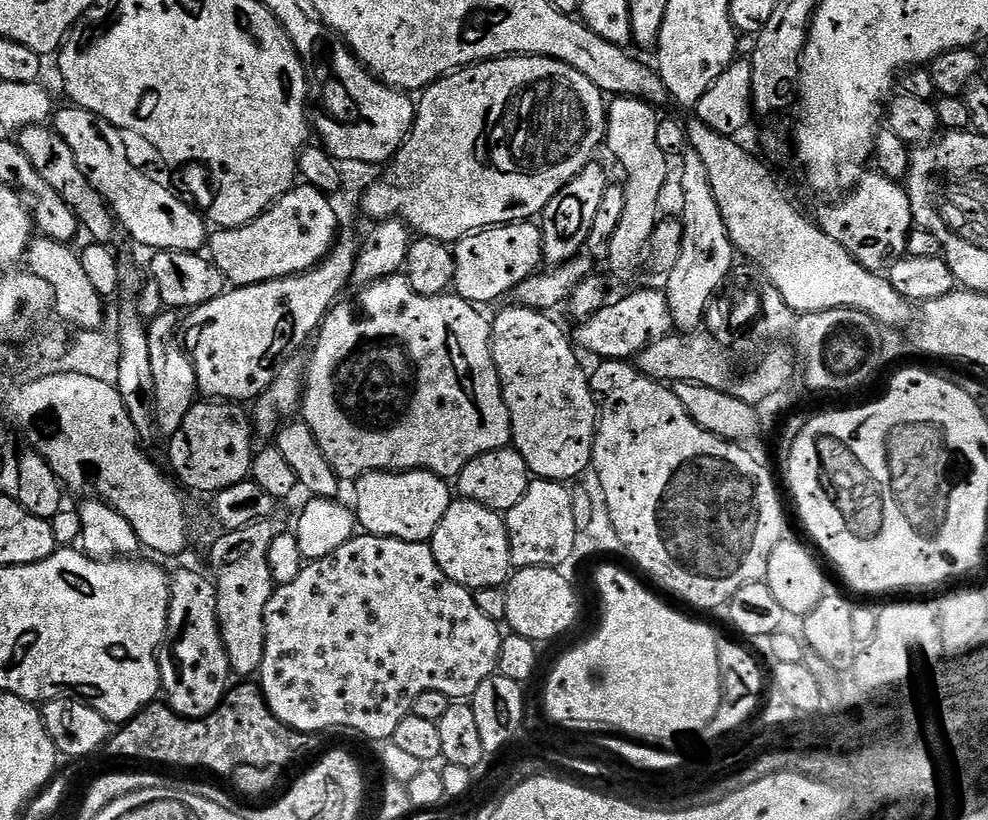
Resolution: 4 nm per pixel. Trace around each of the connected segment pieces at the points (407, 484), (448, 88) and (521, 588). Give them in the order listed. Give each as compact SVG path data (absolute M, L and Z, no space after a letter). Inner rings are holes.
M423 470L368 472L355 481L354 488L356 488L355 518L367 535L398 538L419 544L431 541L434 530L438 530L438 522L442 522L446 510L454 499L453 489L445 477Z
M502 56L495 60L482 60L478 64L470 64L466 68L459 69L454 72L449 72L447 76L443 76L440 80L436 80L429 88L423 89L422 95L418 100L418 107L416 110L416 121L412 123L412 131L408 133L408 139L404 141L404 145L396 153L394 159L383 169L382 175L379 178L373 179L372 184L368 188L368 193L361 198L360 204L364 207L364 212L369 216L369 221L375 222L378 220L391 220L399 218L408 225L409 229L417 237L424 237L426 239L439 240L441 242L455 242L460 240L463 236L470 236L473 232L481 232L483 228L495 228L501 224L515 224L517 222L528 222L533 218L539 217L540 213L544 211L545 206L550 202L550 198L554 198L554 194L558 194L558 190L562 190L570 183L571 180L587 164L593 163L595 154L606 140L606 133L608 130L608 109L606 107L605 93L600 91L598 86L594 86L594 82L590 82L590 78L586 78L586 74L582 74L578 70L574 70L569 64L563 64L561 60L551 60L549 56Z
M522 568L513 571L506 585L506 624L518 636L537 642L560 636L576 620L576 592L554 568Z

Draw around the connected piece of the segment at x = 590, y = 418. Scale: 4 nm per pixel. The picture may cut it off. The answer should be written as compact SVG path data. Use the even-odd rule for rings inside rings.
M511 306L512 308L504 308L497 314L496 320L491 321L492 326L492 357L496 363L496 369L500 375L500 389L504 395L504 401L508 407L510 414L510 422L512 423L512 444L516 451L522 454L522 458L526 462L529 473L533 477L541 480L554 480L557 482L575 481L577 478L584 476L589 471L592 463L592 447L596 441L596 426L598 423L598 400L592 395L592 385L590 383L589 373L584 372L584 368L580 365L580 360L576 357L577 349L574 347L573 341L551 320L551 315L545 314L543 311L534 308L521 308L519 306Z

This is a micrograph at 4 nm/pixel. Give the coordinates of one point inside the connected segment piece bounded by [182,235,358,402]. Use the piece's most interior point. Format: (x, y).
(238, 342)

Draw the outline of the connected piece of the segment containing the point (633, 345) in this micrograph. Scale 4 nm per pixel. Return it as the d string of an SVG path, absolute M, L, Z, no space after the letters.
M640 288L621 300L612 300L575 326L574 340L581 349L584 347L586 351L593 352L600 360L627 361L639 356L650 342L669 335L674 328L665 293L660 290L655 292L652 288Z

